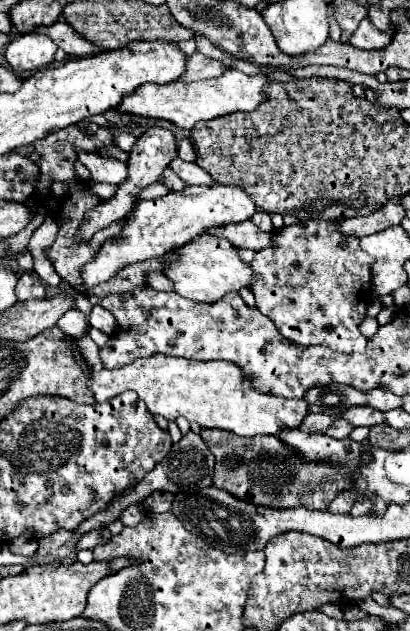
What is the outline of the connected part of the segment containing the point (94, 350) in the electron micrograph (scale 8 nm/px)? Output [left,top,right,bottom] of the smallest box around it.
[77,334,103,372]

